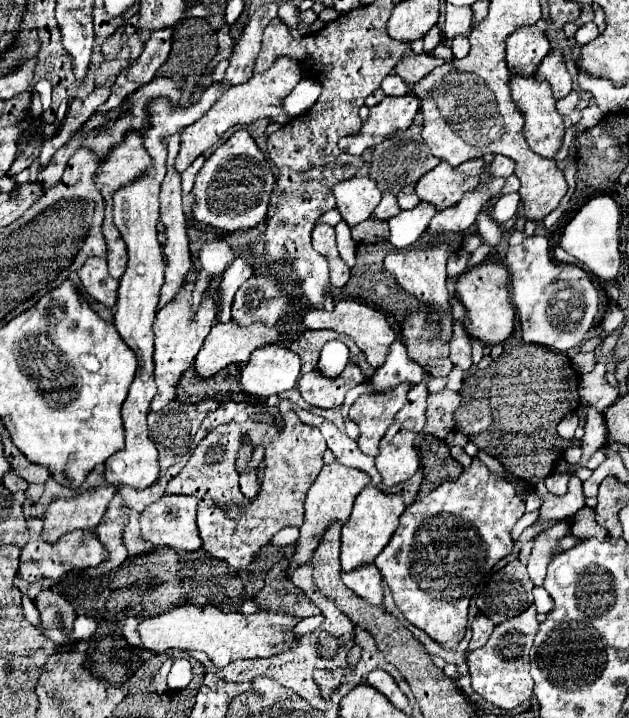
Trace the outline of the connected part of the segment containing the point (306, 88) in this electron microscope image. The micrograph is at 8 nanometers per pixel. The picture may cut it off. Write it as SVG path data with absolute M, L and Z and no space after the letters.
M312 78L300 80L296 88L284 98L284 110L288 112L290 118L302 116L316 104L320 92L322 92L322 84L318 80L312 80Z

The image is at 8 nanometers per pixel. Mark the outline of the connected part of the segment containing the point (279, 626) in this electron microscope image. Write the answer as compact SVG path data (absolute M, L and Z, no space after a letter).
M178 606L172 608L164 614L158 616L148 616L140 620L140 636L142 636L142 648L150 650L150 652L166 652L172 648L180 648L180 650L200 650L206 652L208 658L212 660L214 666L226 666L234 660L242 660L242 658L266 658L272 656L276 652L282 652L282 648L292 648L294 644L294 634L290 632L296 626L296 618L294 616L284 616L284 612L254 612L254 614L240 614L240 612L220 612L214 606Z

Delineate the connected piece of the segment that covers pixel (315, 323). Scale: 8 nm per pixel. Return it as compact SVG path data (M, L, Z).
M338 302L332 312L326 312L326 310L310 310L304 316L304 326L308 330L336 330L340 334L350 336L358 344L358 348L366 354L368 364L372 368L380 368L384 364L388 346L396 340L396 334L390 328L386 316L380 310L374 310L374 308L370 308L366 304L360 304L360 302Z

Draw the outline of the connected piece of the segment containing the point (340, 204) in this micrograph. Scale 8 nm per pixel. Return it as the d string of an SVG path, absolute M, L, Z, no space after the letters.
M358 176L336 184L332 194L336 198L336 208L342 220L350 228L368 220L380 202L380 190L376 188L376 182Z

